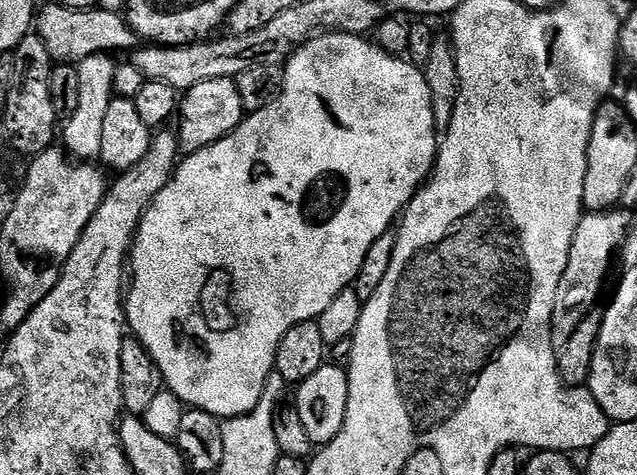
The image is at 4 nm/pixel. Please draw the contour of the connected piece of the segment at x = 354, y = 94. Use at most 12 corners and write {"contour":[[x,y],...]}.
{"contour":[[317,34],[130,253],[167,391],[258,406],[436,162],[430,86]]}

